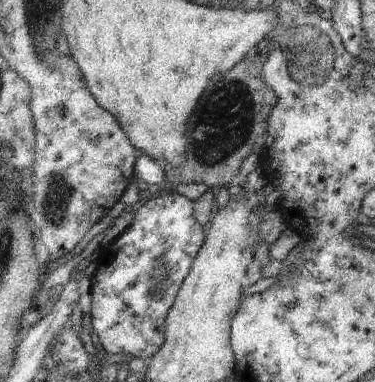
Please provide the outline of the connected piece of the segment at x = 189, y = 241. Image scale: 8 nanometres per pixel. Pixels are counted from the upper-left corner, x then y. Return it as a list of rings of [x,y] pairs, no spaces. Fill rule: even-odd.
[[[174,190],[169,195],[142,202],[136,210],[136,221],[118,238],[110,240],[98,260],[98,267],[92,278],[92,325],[96,341],[110,356],[124,359],[130,355],[132,358],[140,357],[148,361],[158,353],[165,338],[164,319],[176,299],[180,285],[191,270],[194,258],[204,245],[206,230],[207,228],[196,221],[193,201]],[[159,259],[164,259],[170,265],[170,279],[164,285],[159,285],[156,279]],[[160,287],[166,291],[166,295],[161,299],[155,299],[152,293],[156,293]]]

